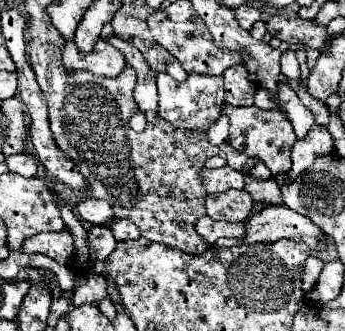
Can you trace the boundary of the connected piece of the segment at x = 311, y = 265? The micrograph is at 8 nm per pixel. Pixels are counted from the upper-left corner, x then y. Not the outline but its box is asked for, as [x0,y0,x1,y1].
[301,256,325,292]

